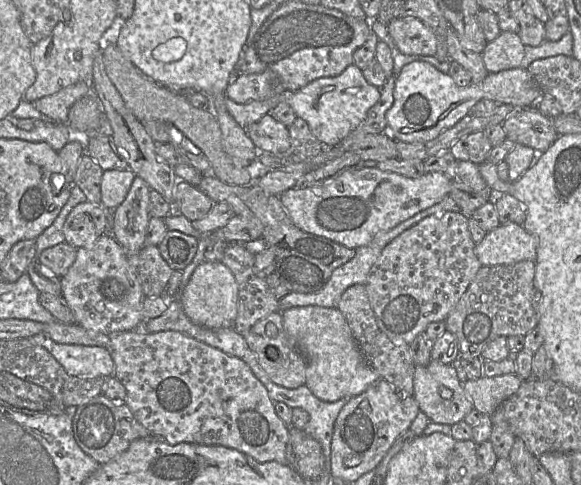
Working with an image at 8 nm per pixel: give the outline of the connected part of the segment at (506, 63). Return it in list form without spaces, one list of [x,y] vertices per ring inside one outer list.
[[[500,32],[495,40],[488,42],[482,59],[489,73],[518,68],[524,58],[524,45],[517,33]]]

